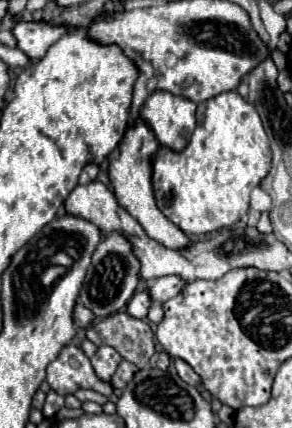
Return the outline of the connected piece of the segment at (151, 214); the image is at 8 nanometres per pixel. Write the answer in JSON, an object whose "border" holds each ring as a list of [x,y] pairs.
{"border":[[[137,118],[135,124],[125,130],[123,140],[119,142],[119,158],[109,160],[109,180],[113,184],[113,192],[119,206],[125,208],[141,224],[141,228],[149,238],[157,240],[159,244],[171,250],[189,250],[189,246],[193,246],[191,238],[173,222],[169,222],[155,204],[153,186],[151,186],[151,164],[157,148],[159,148],[159,142],[153,130],[145,124],[143,118]]]}

